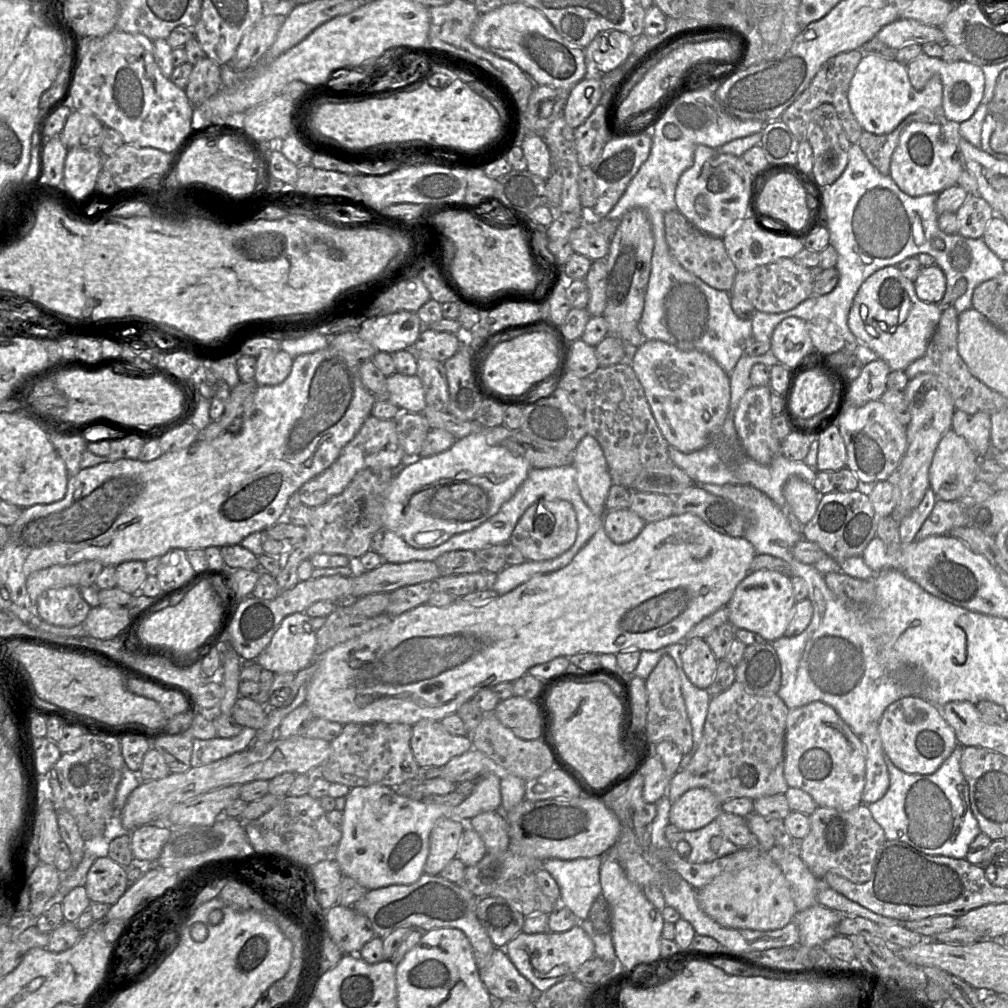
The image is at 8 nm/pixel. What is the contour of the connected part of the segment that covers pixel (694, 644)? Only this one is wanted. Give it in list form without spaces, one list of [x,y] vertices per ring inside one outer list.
[[[704,638],[684,641],[682,666],[688,679],[696,687],[707,689],[713,682],[718,661]]]

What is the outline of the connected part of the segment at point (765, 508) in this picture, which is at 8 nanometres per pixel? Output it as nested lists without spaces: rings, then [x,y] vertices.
[[[696,483],[700,488],[714,495],[731,500],[748,518],[748,526],[743,537],[747,539],[755,548],[756,553],[769,554],[792,563],[793,545],[802,539],[802,534],[796,532],[790,525],[787,516],[788,506],[778,507],[765,493],[759,489],[744,484],[711,484]]]

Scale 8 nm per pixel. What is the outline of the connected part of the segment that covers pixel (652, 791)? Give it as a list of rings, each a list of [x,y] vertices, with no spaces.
[[[645,750],[637,775],[641,773],[644,777],[643,799],[647,803],[656,803],[664,794],[670,784],[671,777],[666,772],[663,763],[658,755],[651,755],[651,750]]]

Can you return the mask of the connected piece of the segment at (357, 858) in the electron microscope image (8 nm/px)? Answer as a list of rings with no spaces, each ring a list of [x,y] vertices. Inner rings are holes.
[[[500,771],[484,774],[476,781],[472,794],[457,806],[410,799],[385,785],[350,788],[345,796],[342,837],[336,854],[343,875],[355,879],[367,890],[415,883],[424,873],[430,833],[440,817],[467,823],[483,812],[501,810],[501,774]]]

